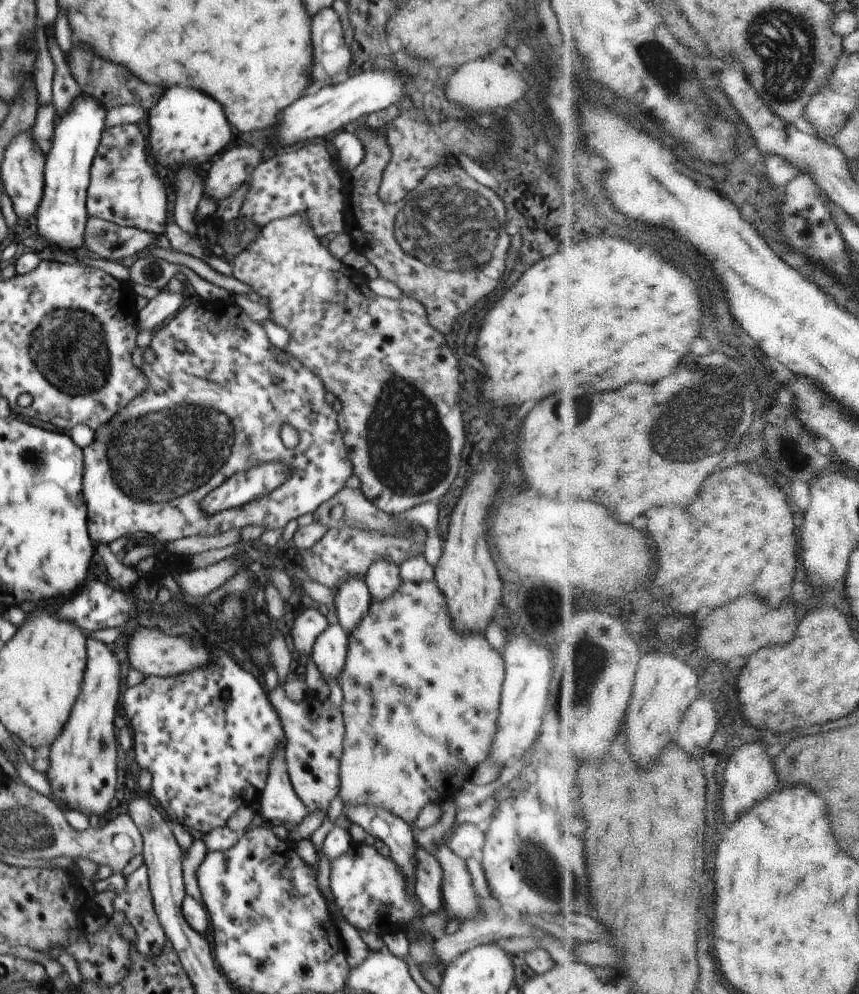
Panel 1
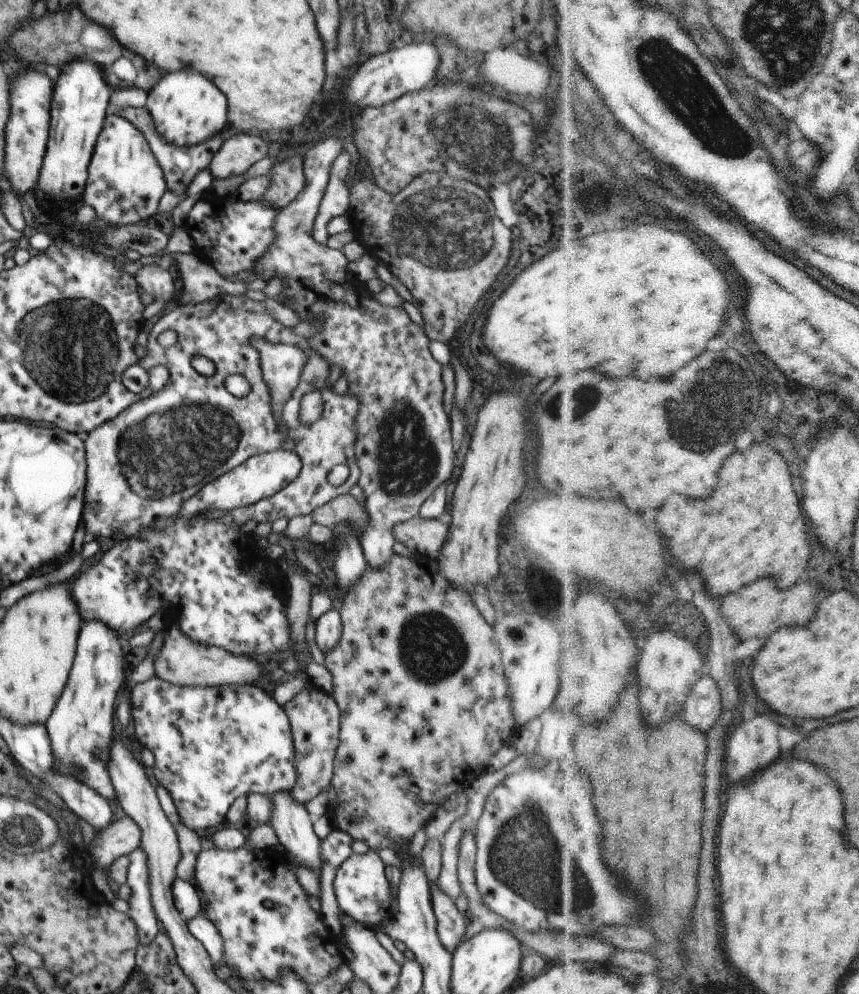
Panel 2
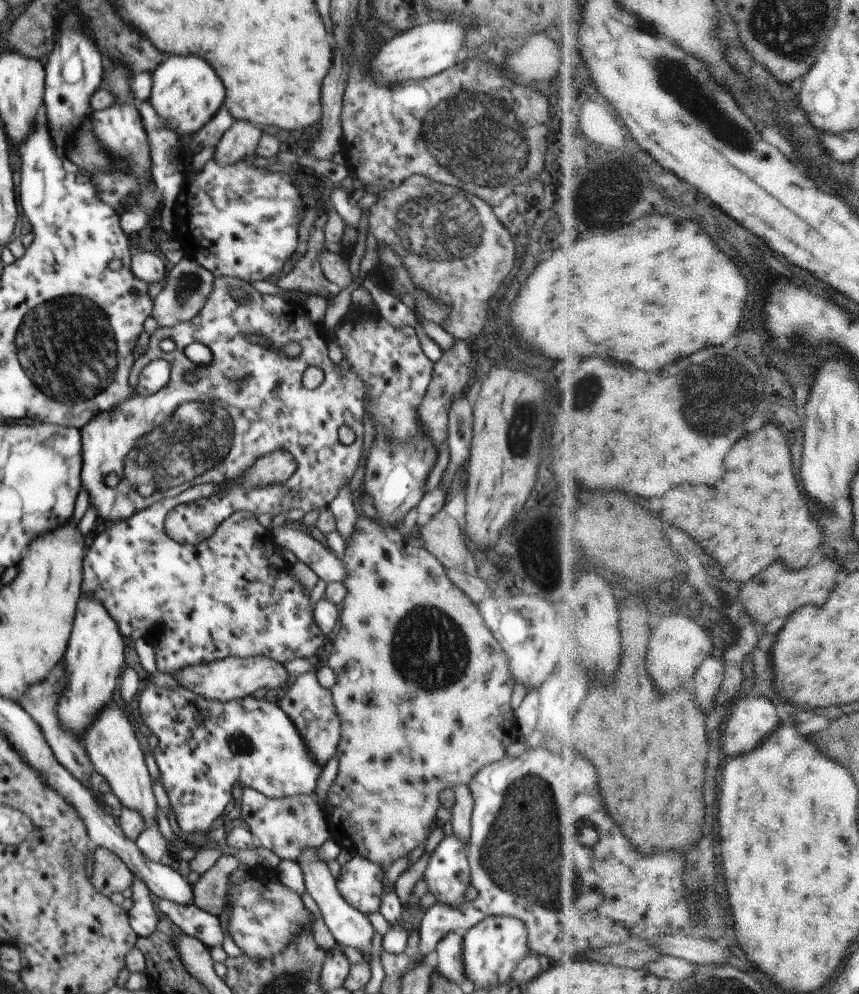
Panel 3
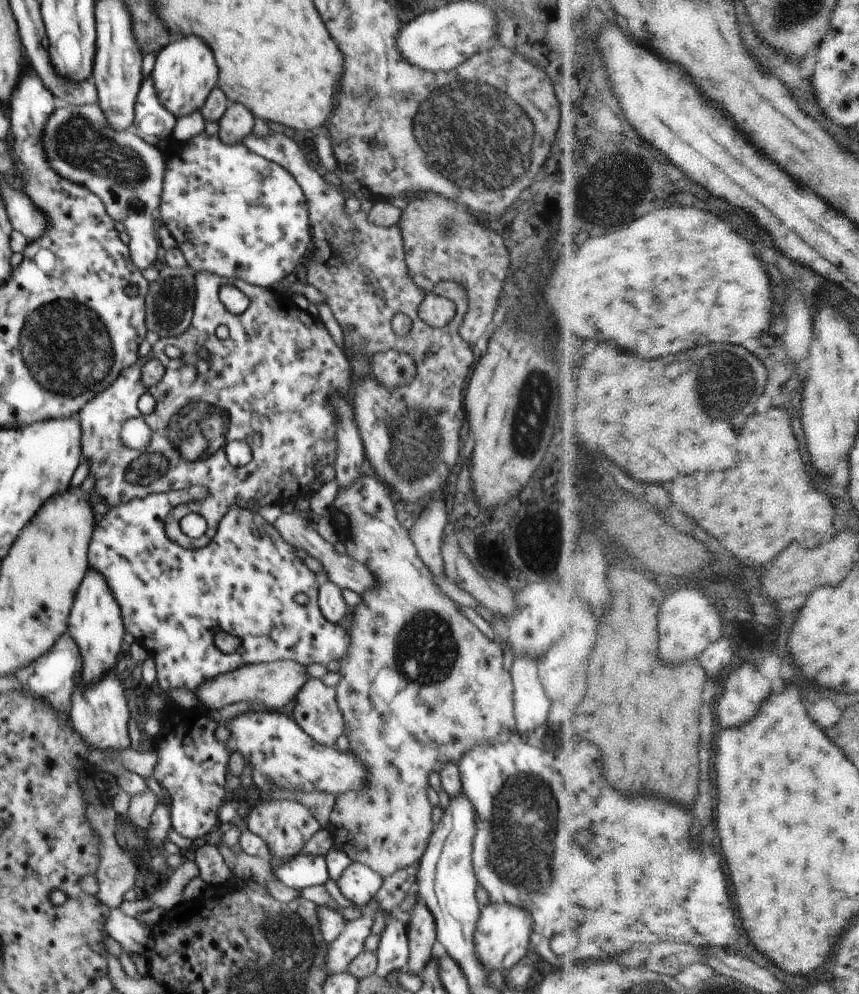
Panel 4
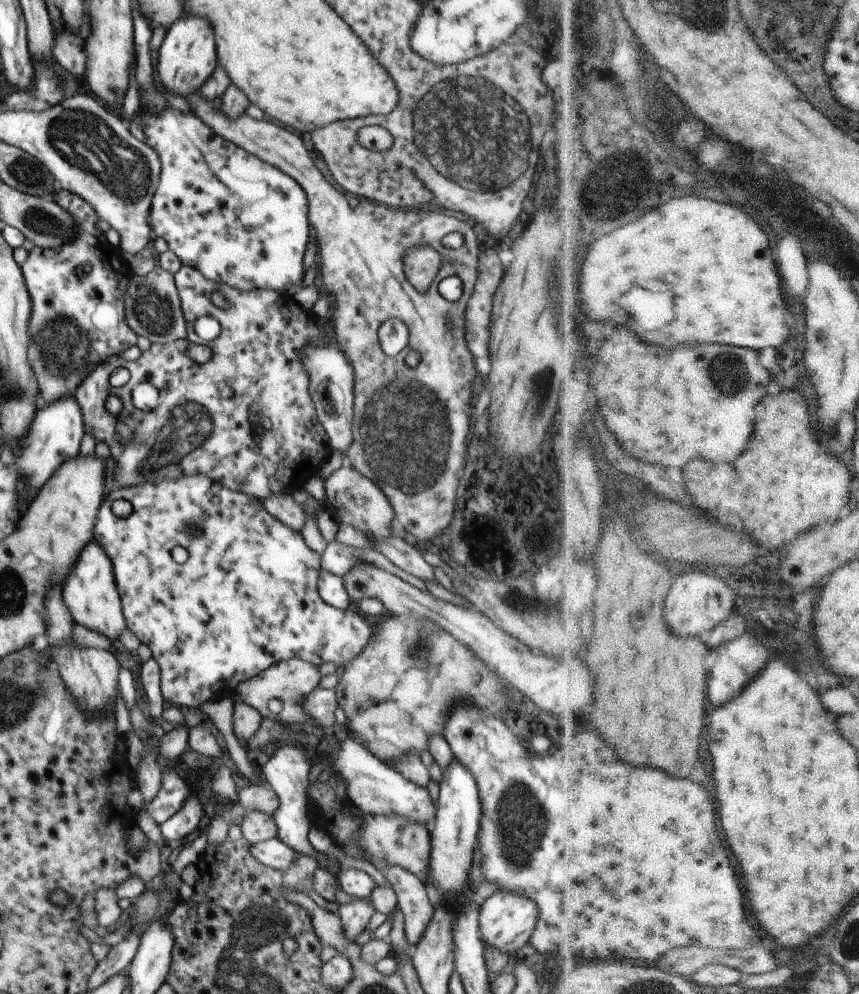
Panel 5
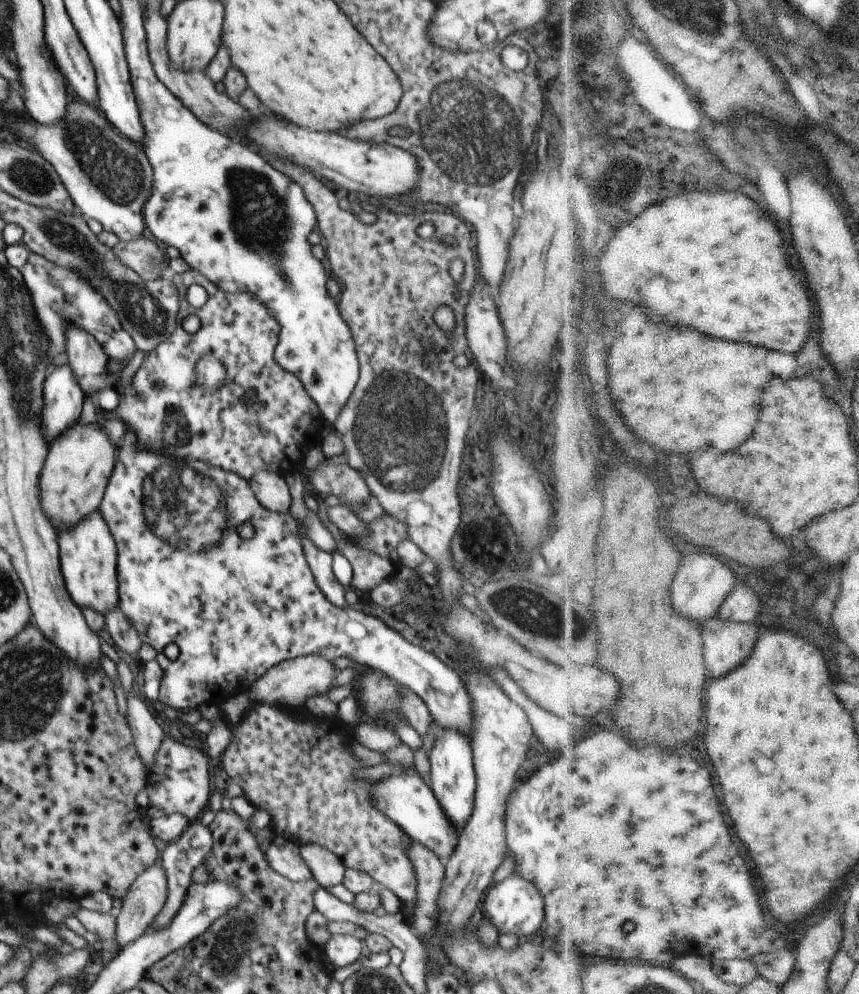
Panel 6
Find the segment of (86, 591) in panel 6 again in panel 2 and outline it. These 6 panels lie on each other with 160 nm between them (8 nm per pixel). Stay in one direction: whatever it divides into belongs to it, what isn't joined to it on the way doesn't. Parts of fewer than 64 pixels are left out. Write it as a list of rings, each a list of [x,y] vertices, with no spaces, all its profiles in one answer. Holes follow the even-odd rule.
[[[84,621],[69,677],[54,711],[46,720],[52,752],[64,766],[78,768],[76,777],[82,784],[107,801],[115,796],[107,766],[113,744],[114,704],[124,682],[124,660],[118,634],[102,621]]]

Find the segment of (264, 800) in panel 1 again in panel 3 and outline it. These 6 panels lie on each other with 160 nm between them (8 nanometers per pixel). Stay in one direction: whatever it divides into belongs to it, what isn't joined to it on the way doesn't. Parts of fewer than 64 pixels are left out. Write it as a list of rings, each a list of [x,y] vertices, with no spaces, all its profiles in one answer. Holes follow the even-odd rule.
[[[304,848],[304,852],[300,854],[297,863],[299,863],[304,874],[306,892],[310,894],[318,905],[324,923],[336,940],[337,946],[358,948],[358,950],[364,954],[364,959],[370,963],[370,956],[372,956],[372,938],[374,938],[375,931],[366,914],[350,906],[340,895],[337,880],[332,876],[332,872],[330,872],[330,868],[328,868],[326,862],[322,862],[322,860],[318,858],[316,848]]]

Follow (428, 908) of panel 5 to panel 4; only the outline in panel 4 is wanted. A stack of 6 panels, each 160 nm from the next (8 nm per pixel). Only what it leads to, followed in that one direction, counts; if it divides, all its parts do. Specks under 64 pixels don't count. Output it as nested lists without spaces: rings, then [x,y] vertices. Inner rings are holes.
[[[418,896],[413,910],[407,925],[409,959],[405,971],[411,975],[422,976],[425,966],[431,961],[432,944],[436,942],[437,930],[433,913]]]

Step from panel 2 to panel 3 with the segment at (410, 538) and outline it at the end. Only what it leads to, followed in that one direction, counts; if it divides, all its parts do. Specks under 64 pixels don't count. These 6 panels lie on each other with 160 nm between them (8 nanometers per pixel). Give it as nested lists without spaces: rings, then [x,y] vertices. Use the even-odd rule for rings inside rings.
[[[440,510],[432,518],[418,525],[420,525],[418,532],[422,539],[422,548],[432,554],[445,569],[460,568],[464,565],[471,547],[464,531],[448,512]]]

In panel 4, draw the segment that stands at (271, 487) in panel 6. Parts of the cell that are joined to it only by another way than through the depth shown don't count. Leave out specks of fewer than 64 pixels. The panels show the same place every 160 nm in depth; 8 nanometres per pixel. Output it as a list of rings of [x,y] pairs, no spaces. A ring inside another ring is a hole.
[[[292,512],[290,514],[281,514],[274,523],[274,528],[280,533],[280,536],[302,554],[310,555],[320,562],[321,567],[338,588],[350,589],[362,596],[374,584],[374,575],[368,570],[365,564],[356,562],[350,558],[345,552],[340,554],[335,545],[326,542],[316,529],[309,524],[304,518],[300,518],[298,514]]]

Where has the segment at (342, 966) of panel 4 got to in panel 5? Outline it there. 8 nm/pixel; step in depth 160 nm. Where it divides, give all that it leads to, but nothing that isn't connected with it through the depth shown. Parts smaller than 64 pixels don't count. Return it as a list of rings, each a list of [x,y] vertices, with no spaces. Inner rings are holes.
[[[352,899],[353,901],[350,904],[340,905],[340,910],[337,914],[342,923],[344,936],[350,942],[356,943],[356,936],[360,936],[364,932],[375,910],[367,899]]]

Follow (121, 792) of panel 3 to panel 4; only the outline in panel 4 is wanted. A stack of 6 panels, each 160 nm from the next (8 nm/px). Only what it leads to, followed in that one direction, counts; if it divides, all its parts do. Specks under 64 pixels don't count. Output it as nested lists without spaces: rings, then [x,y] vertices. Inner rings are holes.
[[[114,672],[106,674],[100,681],[86,687],[78,677],[78,686],[71,696],[69,720],[72,728],[83,738],[90,750],[123,751],[132,747],[130,710],[124,689]]]

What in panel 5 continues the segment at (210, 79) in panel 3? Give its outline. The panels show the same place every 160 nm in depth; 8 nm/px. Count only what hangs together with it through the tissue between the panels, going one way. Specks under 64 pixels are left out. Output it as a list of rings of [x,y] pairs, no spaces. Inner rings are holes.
[[[185,14],[179,18],[168,30],[156,62],[158,80],[169,94],[183,96],[188,99],[201,89],[218,67],[215,34],[211,24],[202,17]]]

